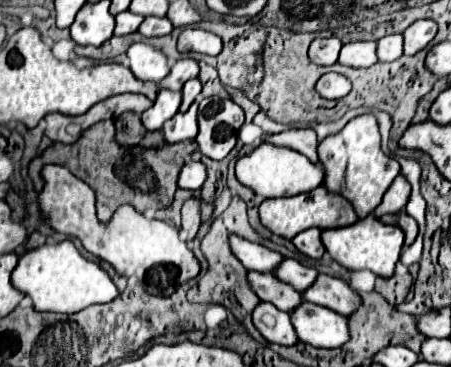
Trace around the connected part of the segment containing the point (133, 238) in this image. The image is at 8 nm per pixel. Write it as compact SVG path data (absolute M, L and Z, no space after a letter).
M48 164L42 168L42 180L44 188L38 192L40 220L56 232L76 236L90 254L110 262L120 276L136 276L146 284L146 292L154 296L170 296L178 286L186 284L200 272L198 260L186 242L178 236L176 226L164 220L148 220L130 204L122 204L112 214L110 222L102 224L96 218L92 188L78 180L68 168Z

